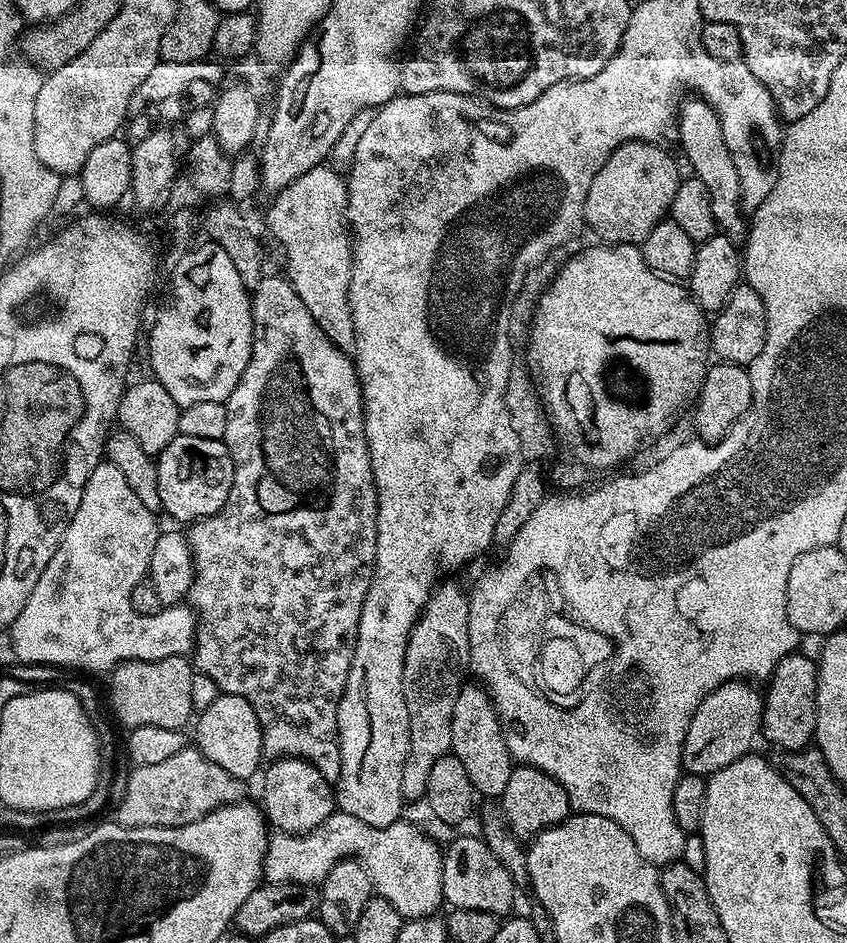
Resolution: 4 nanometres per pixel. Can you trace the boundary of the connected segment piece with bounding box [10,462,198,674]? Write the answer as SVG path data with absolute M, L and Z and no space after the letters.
M101 462L98 466L94 466L94 470L82 490L82 502L78 502L78 510L74 510L74 518L66 526L66 534L62 538L54 558L50 558L46 570L42 570L42 578L38 578L38 586L34 586L30 598L26 598L26 606L22 606L22 614L18 614L18 618L11 626L12 652L22 663L57 664L60 668L85 668L88 672L108 674L117 664L125 664L128 660L161 660L167 656L187 657L193 651L194 646L188 640L191 640L195 645L196 635L188 636L188 632L196 632L198 617L191 607L164 606L161 607L158 614L153 616L143 616L132 608L132 591L134 586L145 583L151 555L154 554L154 544L158 542L162 531L161 525L156 525L156 515L157 513L153 509L142 506L138 494L134 494L134 490L130 490L130 482L126 482L126 474L122 474L122 470L118 470L118 466L107 462Z

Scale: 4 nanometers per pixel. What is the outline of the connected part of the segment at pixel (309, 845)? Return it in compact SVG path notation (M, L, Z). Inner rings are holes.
M339 810L332 812L322 826L301 836L276 832L268 837L264 859L264 880L269 884L319 885L334 870L339 860L356 860L370 874L375 895L386 898L405 920L435 916L445 903L442 894L444 857L439 848L422 829L401 818L385 828L366 826L354 814Z

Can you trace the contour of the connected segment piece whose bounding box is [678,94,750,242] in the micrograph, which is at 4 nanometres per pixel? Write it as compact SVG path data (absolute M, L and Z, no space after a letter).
M695 94L689 97L689 100L687 97L680 102L678 145L680 144L689 166L692 167L691 175L697 176L710 194L710 206L714 209L717 229L726 238L743 241L747 237L750 224L746 219L742 178L738 178L738 166L734 166L734 158L730 158L730 146L726 146L722 122L718 122L718 114L705 100Z

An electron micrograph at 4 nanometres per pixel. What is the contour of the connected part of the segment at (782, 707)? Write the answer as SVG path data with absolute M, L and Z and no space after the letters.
M803 651L791 652L786 658L777 661L767 681L764 698L763 739L777 744L777 749L796 752L813 743L816 734L816 673L818 664L815 659L803 656Z

